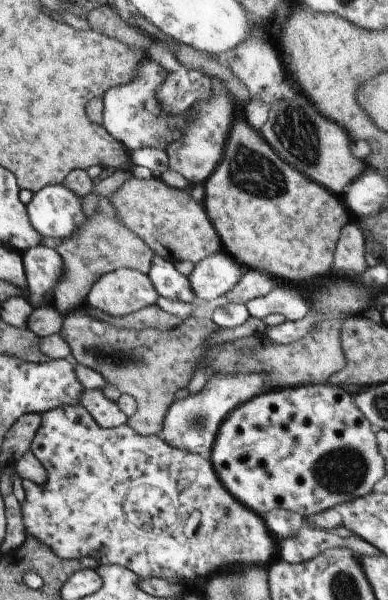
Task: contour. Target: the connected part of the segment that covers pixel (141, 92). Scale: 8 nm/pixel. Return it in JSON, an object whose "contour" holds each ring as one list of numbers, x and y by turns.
{"contour":[[145,56,143,62,135,68,135,76,127,84,119,84,109,88,102,98,102,126,128,150,138,148,156,148,165,150,169,142,181,138,181,130,185,128,187,120,195,116,195,112,189,112,189,107,185,112,177,116,167,116,159,110,159,104,155,100,155,90,163,84,165,80,165,70,157,66,149,56]]}

